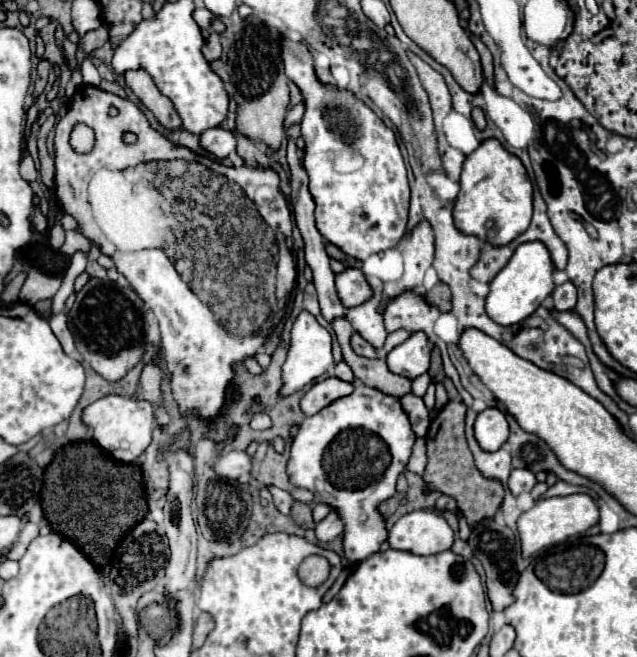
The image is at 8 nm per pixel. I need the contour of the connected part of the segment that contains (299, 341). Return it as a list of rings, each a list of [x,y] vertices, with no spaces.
[[[303,310],[293,328],[291,328],[291,344],[289,344],[289,352],[287,358],[281,366],[281,390],[279,396],[289,396],[293,392],[299,392],[303,386],[311,384],[313,380],[317,380],[319,376],[323,376],[329,366],[333,366],[333,354],[331,354],[331,334],[315,320],[313,314],[309,314],[307,310]]]

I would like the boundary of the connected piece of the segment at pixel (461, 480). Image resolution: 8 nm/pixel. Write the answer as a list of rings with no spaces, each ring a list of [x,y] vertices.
[[[461,400],[447,402],[447,406],[437,414],[437,418],[431,422],[427,432],[427,468],[423,474],[425,482],[425,494],[429,492],[441,492],[457,500],[459,510],[467,518],[467,524],[473,528],[477,522],[483,522],[485,518],[493,518],[503,502],[503,486],[497,480],[489,480],[481,476],[473,462],[473,454],[467,446],[463,424],[465,424],[465,404]]]

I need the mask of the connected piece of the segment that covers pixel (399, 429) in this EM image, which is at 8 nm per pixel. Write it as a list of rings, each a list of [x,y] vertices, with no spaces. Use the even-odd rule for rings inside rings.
[[[357,384],[353,394],[339,398],[337,402],[323,408],[315,416],[307,416],[299,428],[299,434],[293,438],[291,454],[287,460],[289,482],[297,488],[311,490],[317,502],[331,506],[339,514],[339,518],[343,520],[343,552],[349,562],[363,562],[367,556],[379,552],[379,546],[387,540],[385,518],[379,512],[379,506],[381,502],[389,500],[395,494],[397,476],[407,466],[413,442],[415,434],[411,430],[405,410],[401,408],[399,398],[387,396],[365,384]],[[317,480],[325,480],[329,496],[321,496],[317,492]],[[361,514],[367,514],[365,526],[359,520]]]

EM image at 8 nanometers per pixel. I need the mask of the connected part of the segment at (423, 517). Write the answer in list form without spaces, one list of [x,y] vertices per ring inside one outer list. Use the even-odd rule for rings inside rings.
[[[413,510],[395,522],[387,542],[393,550],[427,556],[449,550],[453,538],[453,528],[441,514],[433,510]]]

